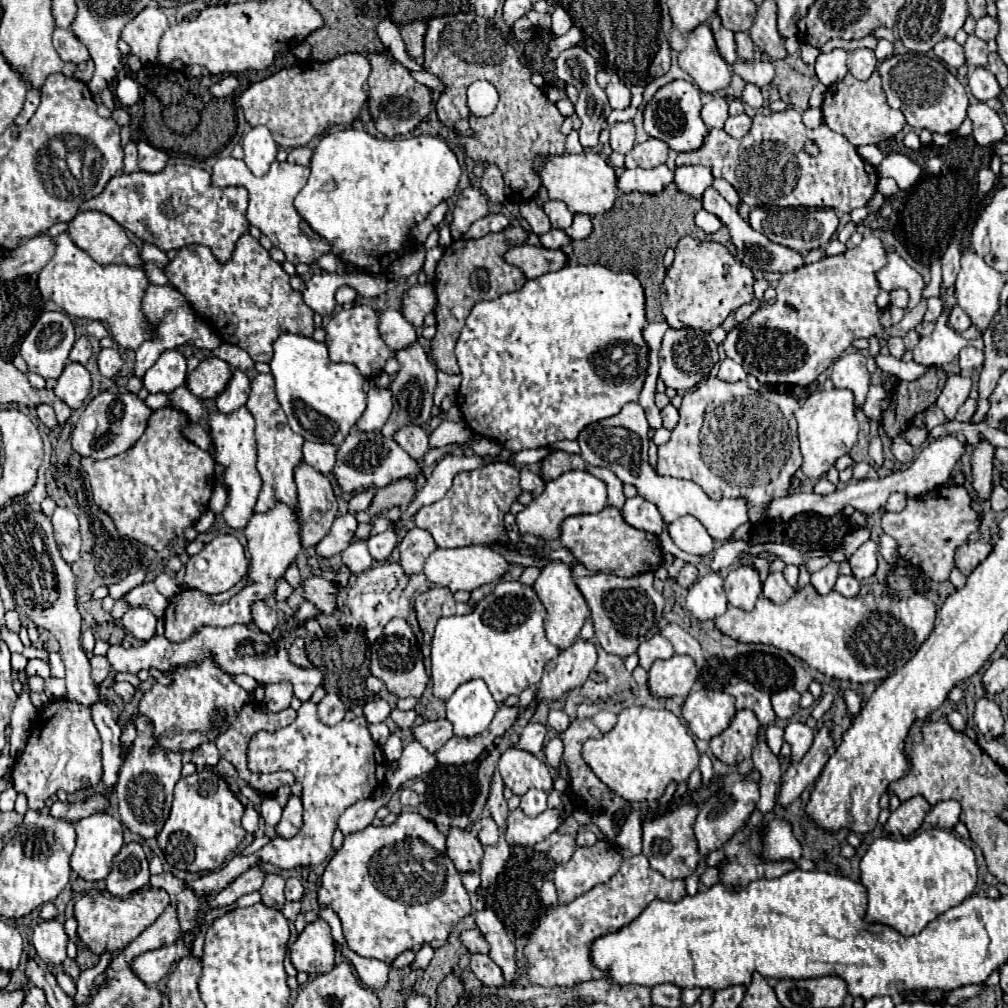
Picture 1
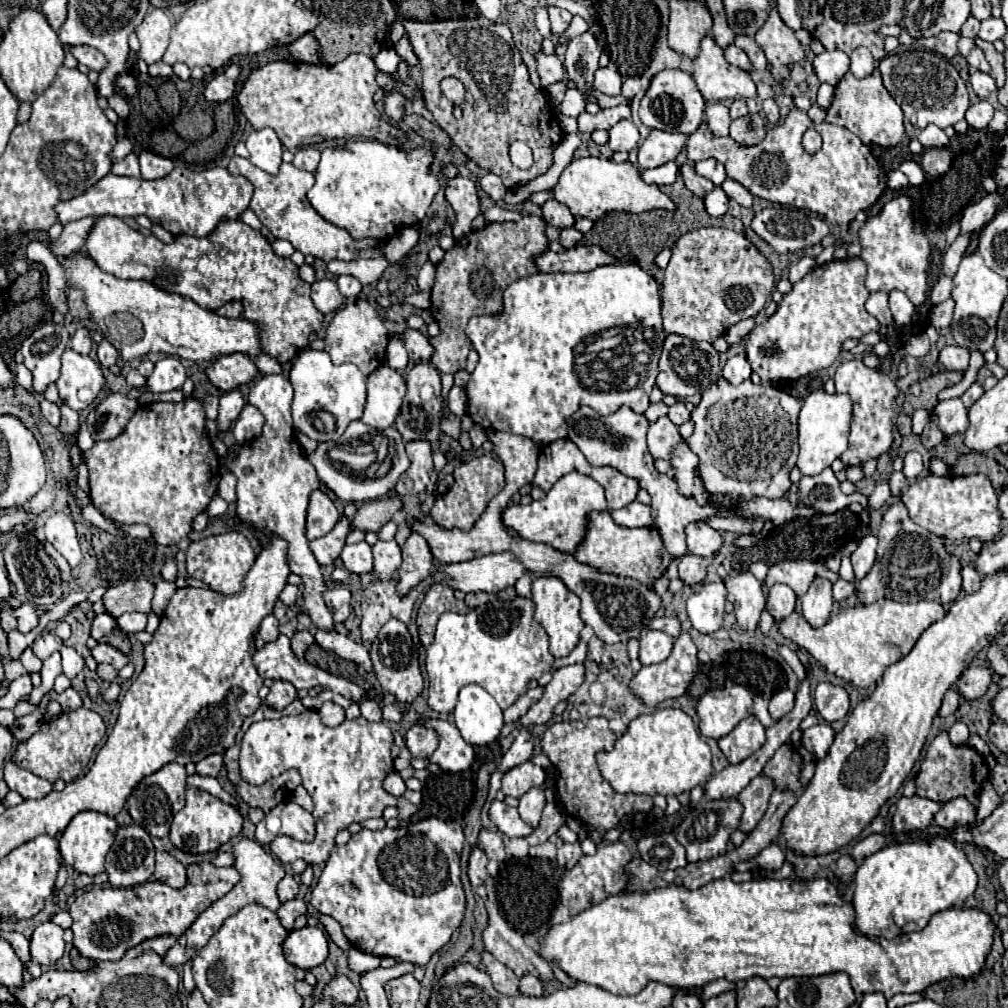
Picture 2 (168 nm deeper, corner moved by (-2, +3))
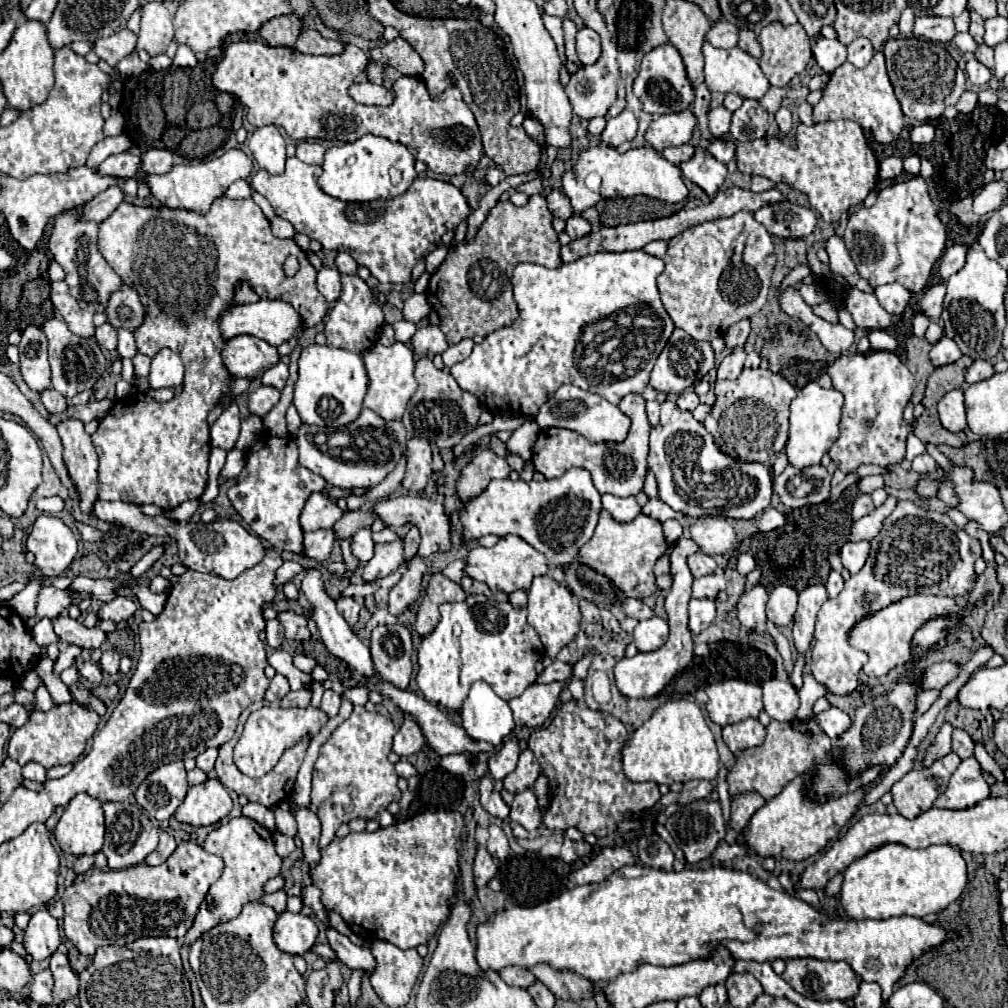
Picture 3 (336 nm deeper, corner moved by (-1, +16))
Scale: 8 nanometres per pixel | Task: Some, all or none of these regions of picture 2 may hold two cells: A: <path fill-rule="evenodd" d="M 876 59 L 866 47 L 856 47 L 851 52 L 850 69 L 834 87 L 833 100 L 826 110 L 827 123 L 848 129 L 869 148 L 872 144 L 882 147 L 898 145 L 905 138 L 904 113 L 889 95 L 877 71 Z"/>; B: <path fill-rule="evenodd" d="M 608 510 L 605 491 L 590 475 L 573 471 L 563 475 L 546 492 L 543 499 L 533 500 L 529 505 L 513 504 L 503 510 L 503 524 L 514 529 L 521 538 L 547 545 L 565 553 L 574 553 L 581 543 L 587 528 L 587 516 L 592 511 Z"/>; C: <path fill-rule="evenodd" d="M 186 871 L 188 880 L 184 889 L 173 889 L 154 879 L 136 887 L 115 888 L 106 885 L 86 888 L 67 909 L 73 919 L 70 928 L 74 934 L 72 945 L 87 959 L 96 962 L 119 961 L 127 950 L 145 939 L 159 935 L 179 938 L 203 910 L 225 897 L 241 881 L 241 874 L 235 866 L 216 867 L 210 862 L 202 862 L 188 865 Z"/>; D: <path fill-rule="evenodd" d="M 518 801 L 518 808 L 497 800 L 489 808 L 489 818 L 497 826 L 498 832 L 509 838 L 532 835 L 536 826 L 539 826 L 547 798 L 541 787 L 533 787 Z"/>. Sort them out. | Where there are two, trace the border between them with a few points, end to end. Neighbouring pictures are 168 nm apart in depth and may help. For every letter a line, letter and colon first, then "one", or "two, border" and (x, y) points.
A: two, border (875, 69), (868, 75), (860, 78), (848, 70)
B: one
C: one
D: two, border (518, 808), (518, 814), (526, 822), (535, 826)

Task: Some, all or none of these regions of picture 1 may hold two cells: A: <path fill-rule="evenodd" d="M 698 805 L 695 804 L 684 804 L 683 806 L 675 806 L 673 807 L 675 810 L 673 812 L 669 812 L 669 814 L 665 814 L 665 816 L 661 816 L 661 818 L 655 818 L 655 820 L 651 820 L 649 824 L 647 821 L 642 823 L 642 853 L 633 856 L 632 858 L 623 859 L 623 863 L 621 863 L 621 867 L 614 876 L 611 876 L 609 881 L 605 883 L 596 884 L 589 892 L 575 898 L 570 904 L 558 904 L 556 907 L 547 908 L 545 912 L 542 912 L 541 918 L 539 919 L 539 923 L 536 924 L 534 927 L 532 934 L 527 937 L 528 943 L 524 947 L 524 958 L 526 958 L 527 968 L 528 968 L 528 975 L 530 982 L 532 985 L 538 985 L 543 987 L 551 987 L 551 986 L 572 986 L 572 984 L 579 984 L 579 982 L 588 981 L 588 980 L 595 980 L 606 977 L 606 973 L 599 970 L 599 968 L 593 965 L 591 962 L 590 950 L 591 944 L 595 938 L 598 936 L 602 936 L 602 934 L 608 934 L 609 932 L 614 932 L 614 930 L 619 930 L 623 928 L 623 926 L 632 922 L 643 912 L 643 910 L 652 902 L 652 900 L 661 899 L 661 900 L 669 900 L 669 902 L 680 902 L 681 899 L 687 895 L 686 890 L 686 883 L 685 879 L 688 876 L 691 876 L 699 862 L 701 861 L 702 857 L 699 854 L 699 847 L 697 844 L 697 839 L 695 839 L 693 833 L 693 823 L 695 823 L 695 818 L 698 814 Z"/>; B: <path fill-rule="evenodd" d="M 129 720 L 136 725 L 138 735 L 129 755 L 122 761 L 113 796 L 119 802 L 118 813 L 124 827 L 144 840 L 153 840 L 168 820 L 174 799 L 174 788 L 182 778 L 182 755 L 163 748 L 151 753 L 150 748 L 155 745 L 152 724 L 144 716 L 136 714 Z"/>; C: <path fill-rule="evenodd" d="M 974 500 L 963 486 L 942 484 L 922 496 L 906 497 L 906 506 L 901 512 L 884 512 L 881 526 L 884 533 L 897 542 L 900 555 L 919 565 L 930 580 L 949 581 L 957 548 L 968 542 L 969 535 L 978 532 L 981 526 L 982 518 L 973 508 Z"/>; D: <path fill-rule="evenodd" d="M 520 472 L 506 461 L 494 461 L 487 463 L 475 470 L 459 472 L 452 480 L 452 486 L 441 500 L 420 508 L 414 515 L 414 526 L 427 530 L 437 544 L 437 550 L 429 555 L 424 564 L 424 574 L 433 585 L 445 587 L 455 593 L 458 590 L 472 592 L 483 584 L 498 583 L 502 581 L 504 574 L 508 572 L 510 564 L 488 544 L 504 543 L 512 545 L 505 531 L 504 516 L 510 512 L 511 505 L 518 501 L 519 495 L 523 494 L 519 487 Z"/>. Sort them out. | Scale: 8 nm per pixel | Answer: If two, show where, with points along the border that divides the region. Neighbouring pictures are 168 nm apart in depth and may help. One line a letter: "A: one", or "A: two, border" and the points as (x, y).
A: two, border (642, 853), (648, 863), (665, 877), (669, 879), (684, 879)
B: one
C: one
D: two, border (487, 546), (474, 544), (450, 548), (437, 547)

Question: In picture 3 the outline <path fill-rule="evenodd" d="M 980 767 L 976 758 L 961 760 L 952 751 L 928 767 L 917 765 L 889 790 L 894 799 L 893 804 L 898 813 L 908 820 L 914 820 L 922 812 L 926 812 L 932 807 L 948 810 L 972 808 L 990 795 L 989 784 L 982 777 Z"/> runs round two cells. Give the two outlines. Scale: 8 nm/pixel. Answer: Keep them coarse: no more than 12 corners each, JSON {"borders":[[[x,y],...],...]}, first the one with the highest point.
{"borders":[[[950,751],[917,765],[889,790],[914,820],[934,807],[960,763]],[[976,758],[961,760],[935,808],[965,810],[990,795]]]}

